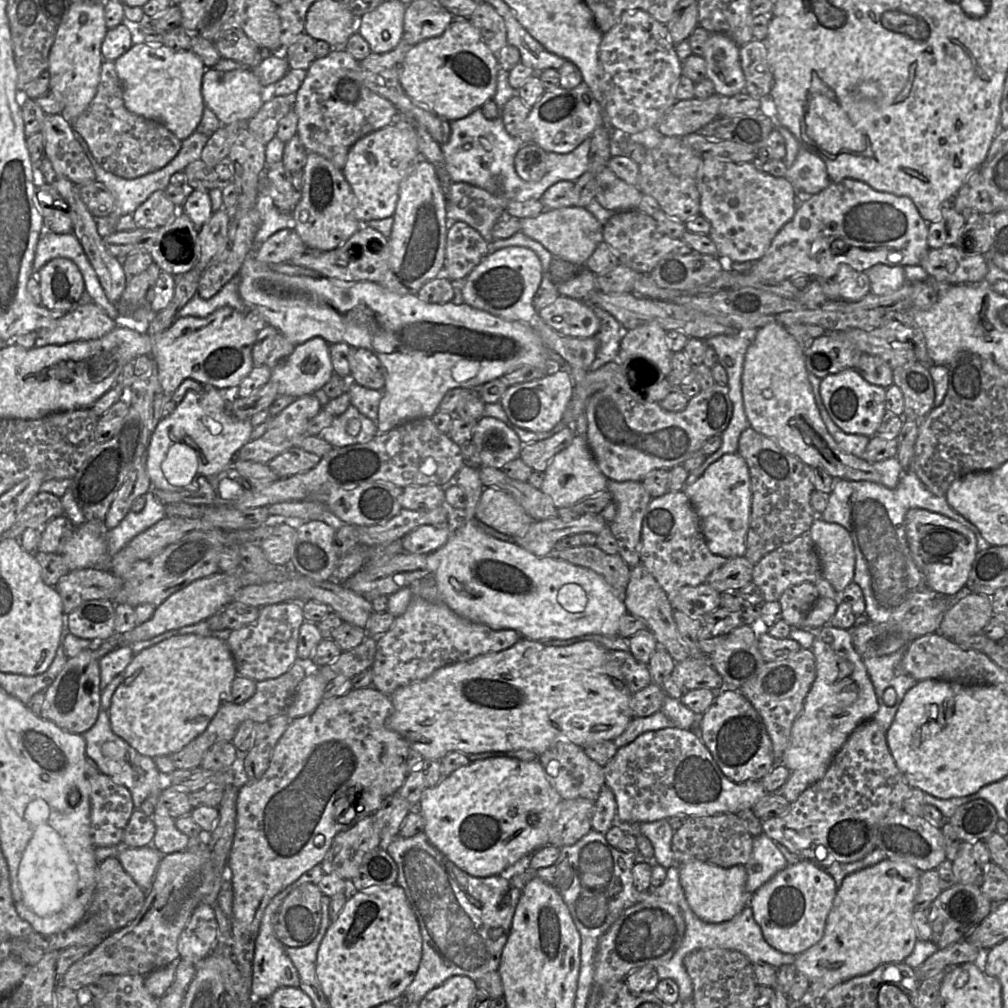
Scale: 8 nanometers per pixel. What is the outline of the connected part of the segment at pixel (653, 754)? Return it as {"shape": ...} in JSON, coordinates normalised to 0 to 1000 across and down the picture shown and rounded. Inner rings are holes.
{"shape":[[[671,721],[643,725],[628,736],[614,742],[600,759],[600,779],[609,787],[614,817],[648,815],[671,809],[705,810],[717,807],[732,808],[745,803],[761,788],[755,775],[741,774],[730,777],[721,772],[706,751],[704,745],[688,724]]]}

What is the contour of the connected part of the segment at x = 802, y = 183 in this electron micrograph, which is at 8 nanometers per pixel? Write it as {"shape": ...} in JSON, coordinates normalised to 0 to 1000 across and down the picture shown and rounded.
{"shape":[[[797,146],[778,177],[786,183],[792,194],[797,195],[807,194],[824,182],[817,160]]]}

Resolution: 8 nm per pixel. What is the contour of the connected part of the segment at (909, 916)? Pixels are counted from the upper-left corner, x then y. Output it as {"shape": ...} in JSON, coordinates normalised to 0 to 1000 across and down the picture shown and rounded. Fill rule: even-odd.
{"shape":[[[880,851],[867,859],[840,868],[830,883],[825,901],[820,909],[815,932],[790,948],[788,958],[791,965],[799,967],[804,975],[813,974],[820,978],[827,978],[849,968],[859,967],[874,956],[897,954],[906,943],[911,932],[906,916],[906,906],[914,865],[901,856]]]}

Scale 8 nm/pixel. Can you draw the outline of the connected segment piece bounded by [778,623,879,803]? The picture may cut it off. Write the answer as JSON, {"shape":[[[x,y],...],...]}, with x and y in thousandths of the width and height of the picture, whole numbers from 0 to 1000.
{"shape":[[[820,618],[808,627],[805,646],[809,651],[810,672],[798,694],[796,705],[786,719],[784,734],[774,757],[783,764],[784,769],[772,786],[784,797],[790,795],[796,786],[818,769],[828,748],[843,728],[852,718],[865,713],[872,703],[865,676],[855,652],[846,642],[841,624],[829,623]]]}

